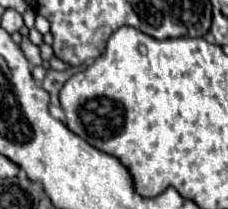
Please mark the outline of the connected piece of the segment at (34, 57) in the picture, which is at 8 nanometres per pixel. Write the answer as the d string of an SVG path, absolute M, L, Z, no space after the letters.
M22 37L22 53L26 55L26 59L30 61L30 65L42 65L42 59L40 59L40 49L28 39L28 37Z

